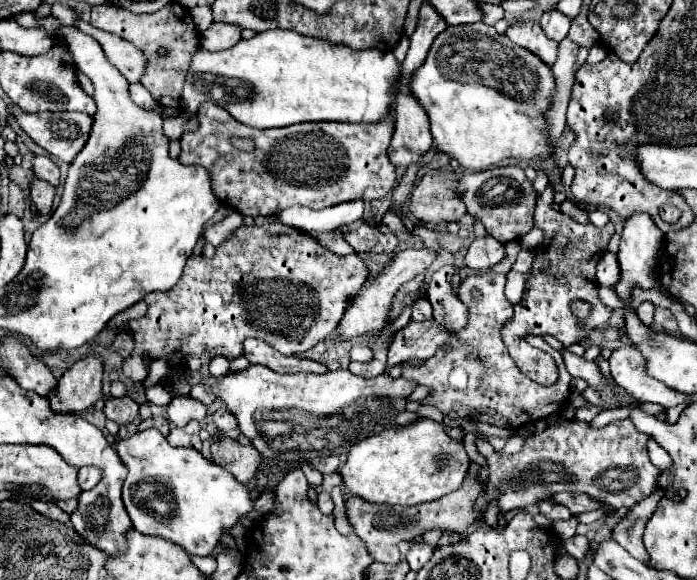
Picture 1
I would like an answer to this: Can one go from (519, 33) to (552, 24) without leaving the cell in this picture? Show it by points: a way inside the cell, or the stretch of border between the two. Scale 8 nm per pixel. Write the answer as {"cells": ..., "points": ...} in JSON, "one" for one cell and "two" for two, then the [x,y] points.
{"cells":"two","points":[[538,22],[541,25],[543,32],[552,41],[558,43]]}

